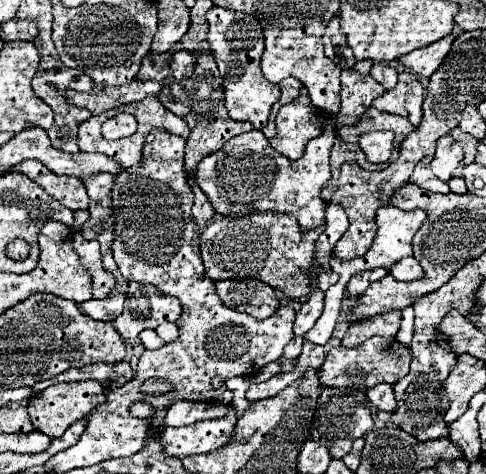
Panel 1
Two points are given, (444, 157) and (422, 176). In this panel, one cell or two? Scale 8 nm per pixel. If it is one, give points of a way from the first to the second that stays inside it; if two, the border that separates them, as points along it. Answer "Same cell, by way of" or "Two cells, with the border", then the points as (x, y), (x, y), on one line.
Two cells, with the border (433, 156), (433, 161), (431, 162), (432, 171), (434, 172), (434, 175), (438, 177), (438, 179), (441, 179), (442, 181), (446, 182)

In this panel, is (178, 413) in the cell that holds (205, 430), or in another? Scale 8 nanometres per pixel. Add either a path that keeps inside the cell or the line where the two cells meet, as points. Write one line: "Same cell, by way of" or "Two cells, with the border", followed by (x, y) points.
Two cells, with the border (167, 426), (183, 427), (186, 425), (193, 425), (194, 423), (203, 420), (222, 418), (228, 414), (230, 405)

